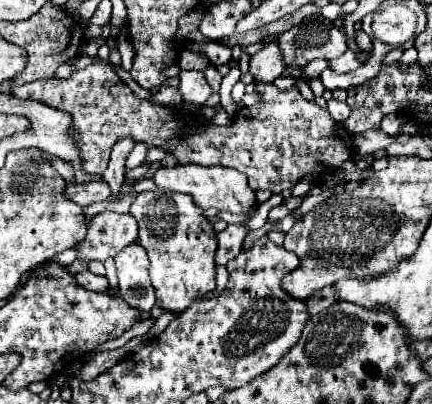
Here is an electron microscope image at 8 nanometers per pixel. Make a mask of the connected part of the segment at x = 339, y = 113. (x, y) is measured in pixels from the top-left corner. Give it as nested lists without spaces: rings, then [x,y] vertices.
[[[331,99],[327,102],[328,111],[337,121],[337,123],[343,123],[347,117],[349,117],[349,113],[351,113],[351,109],[349,109],[349,105],[346,102],[335,101],[335,99]]]

